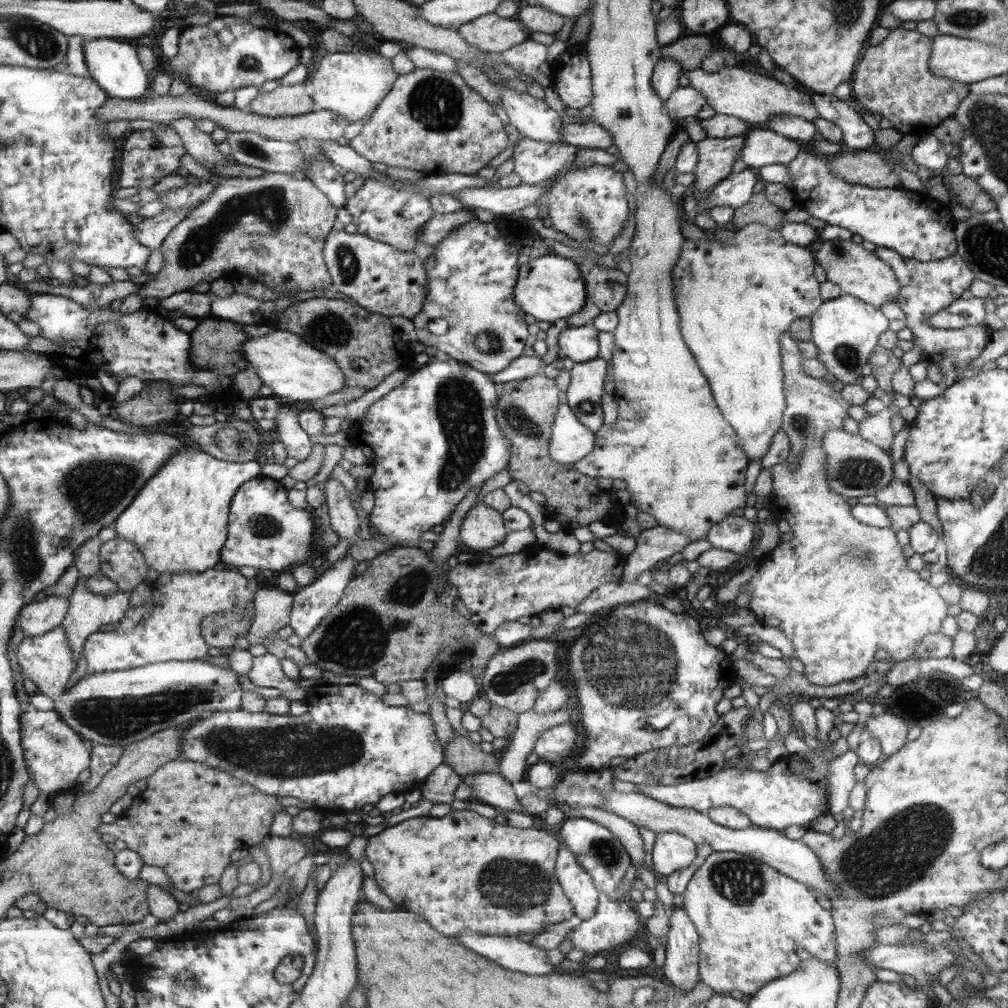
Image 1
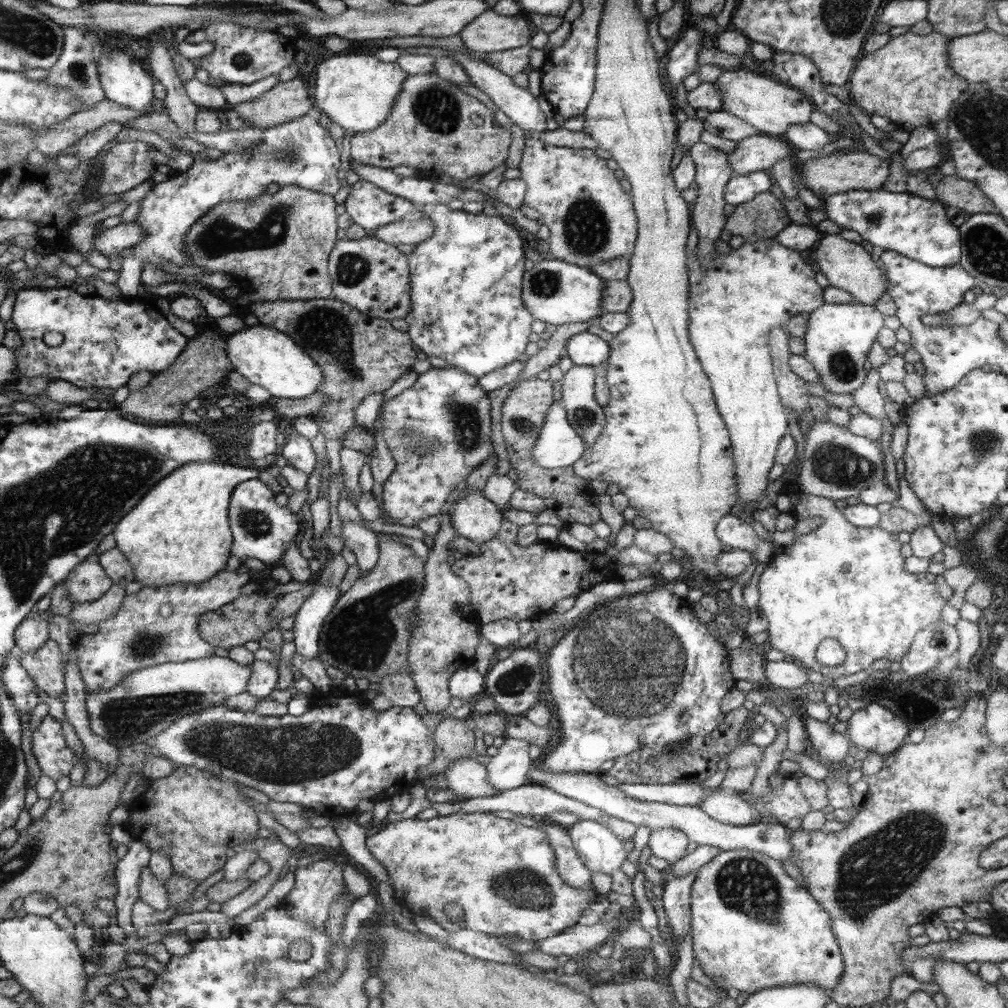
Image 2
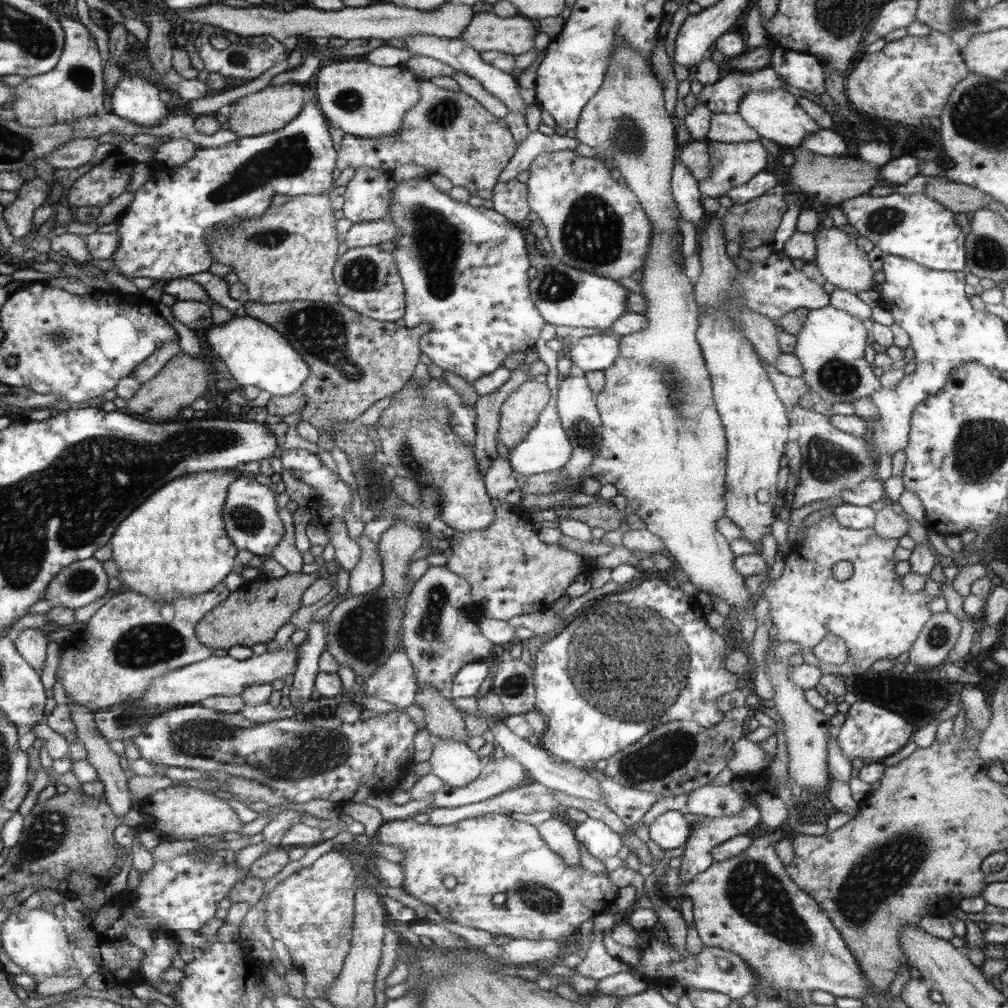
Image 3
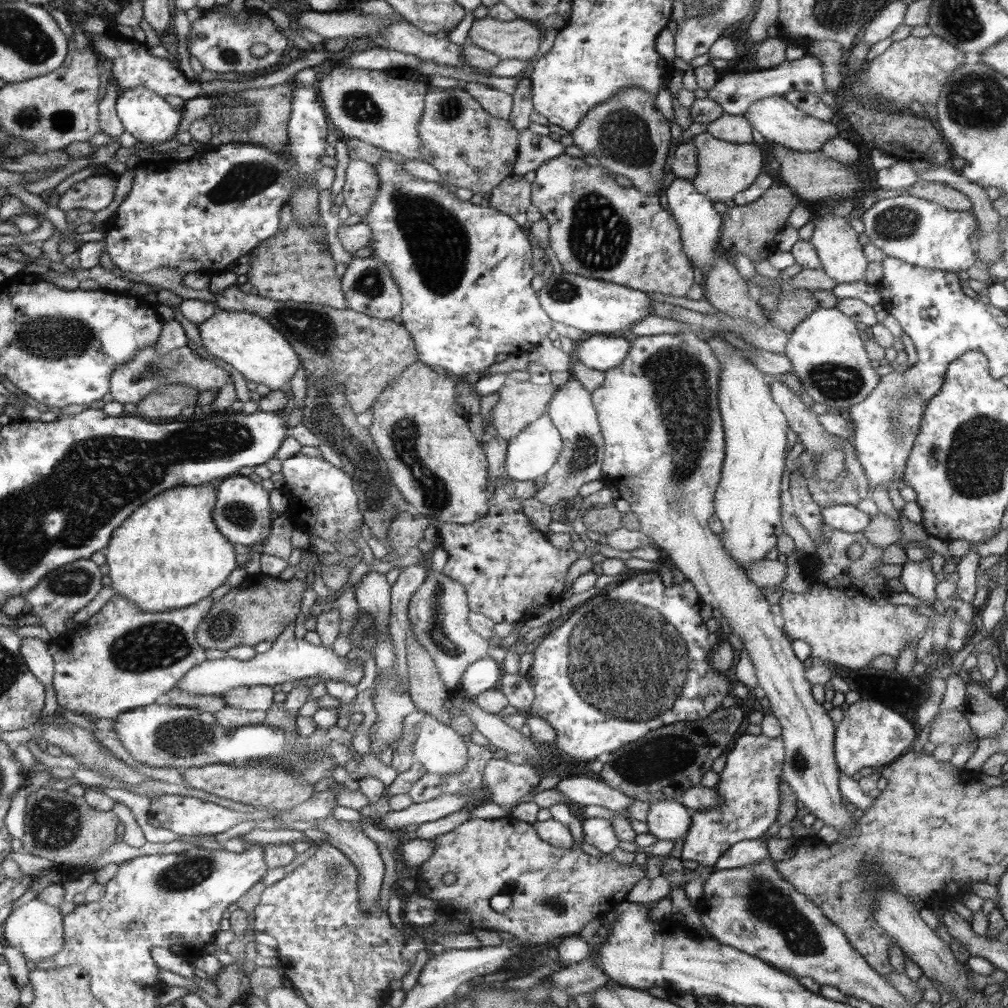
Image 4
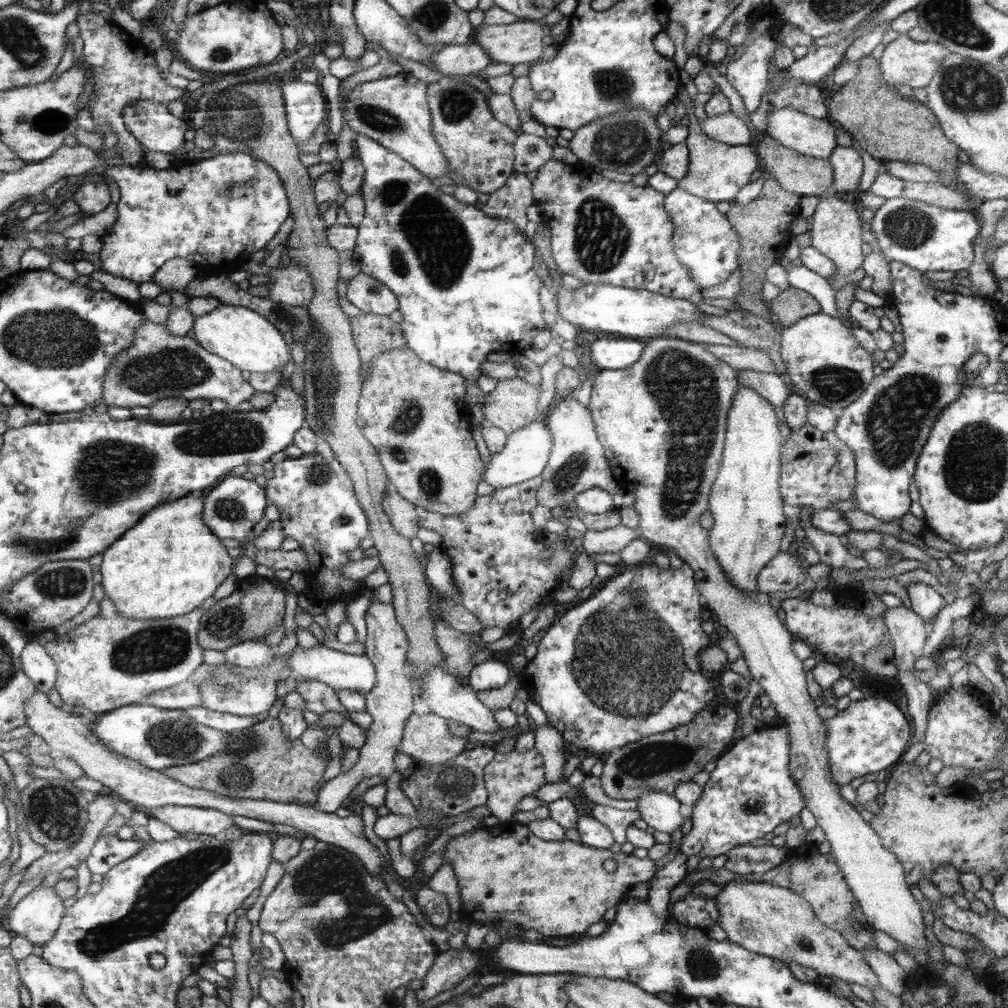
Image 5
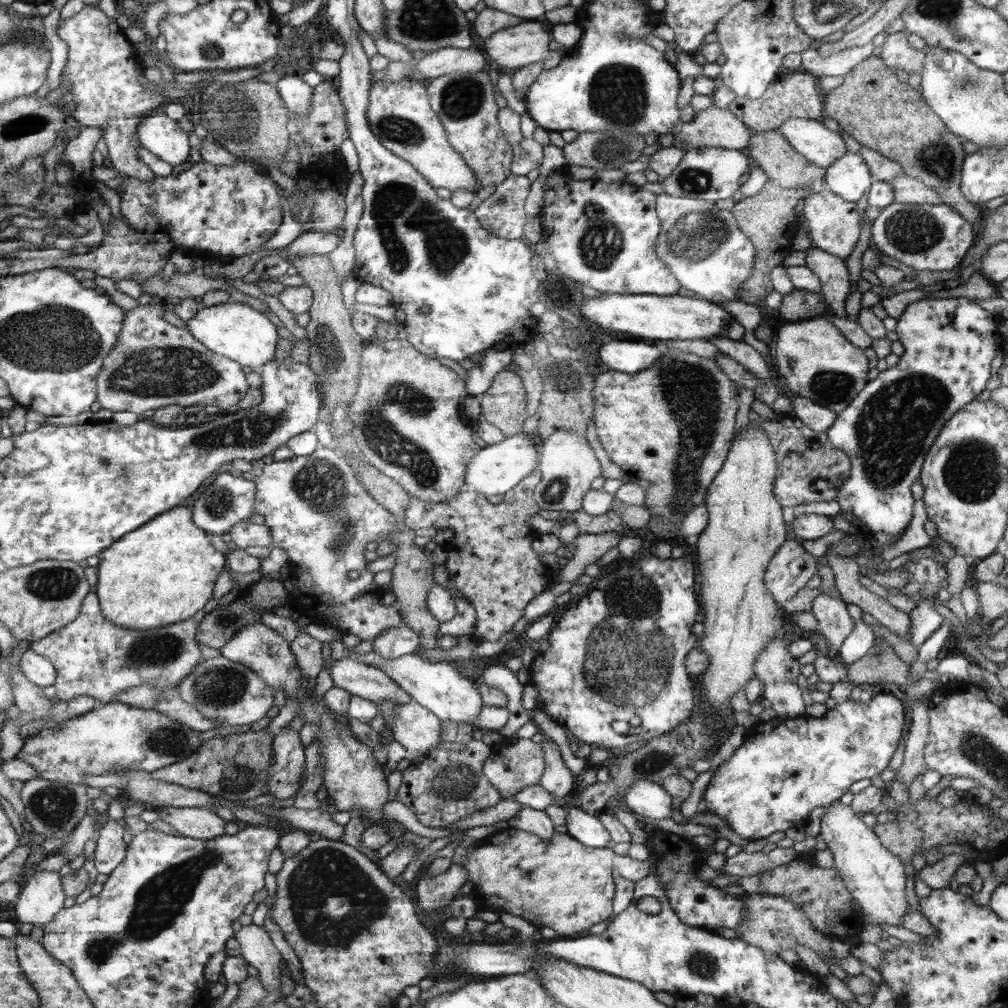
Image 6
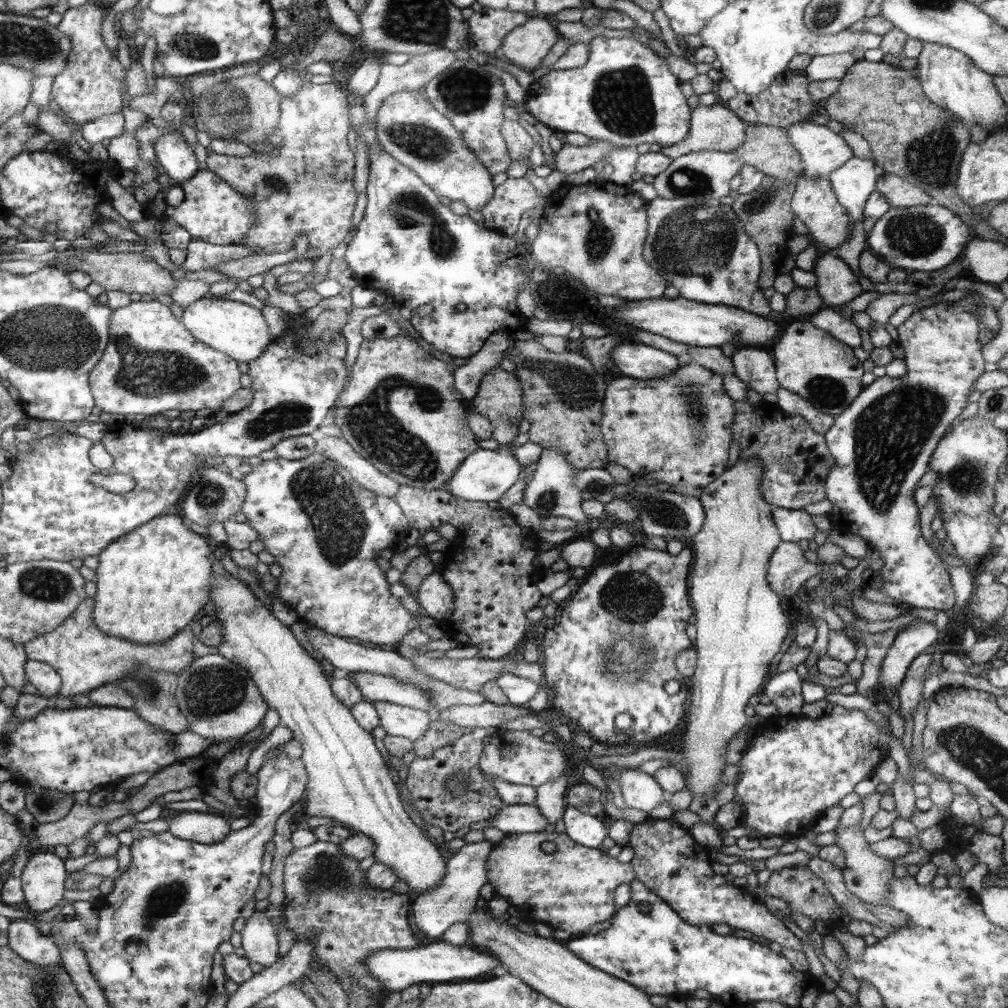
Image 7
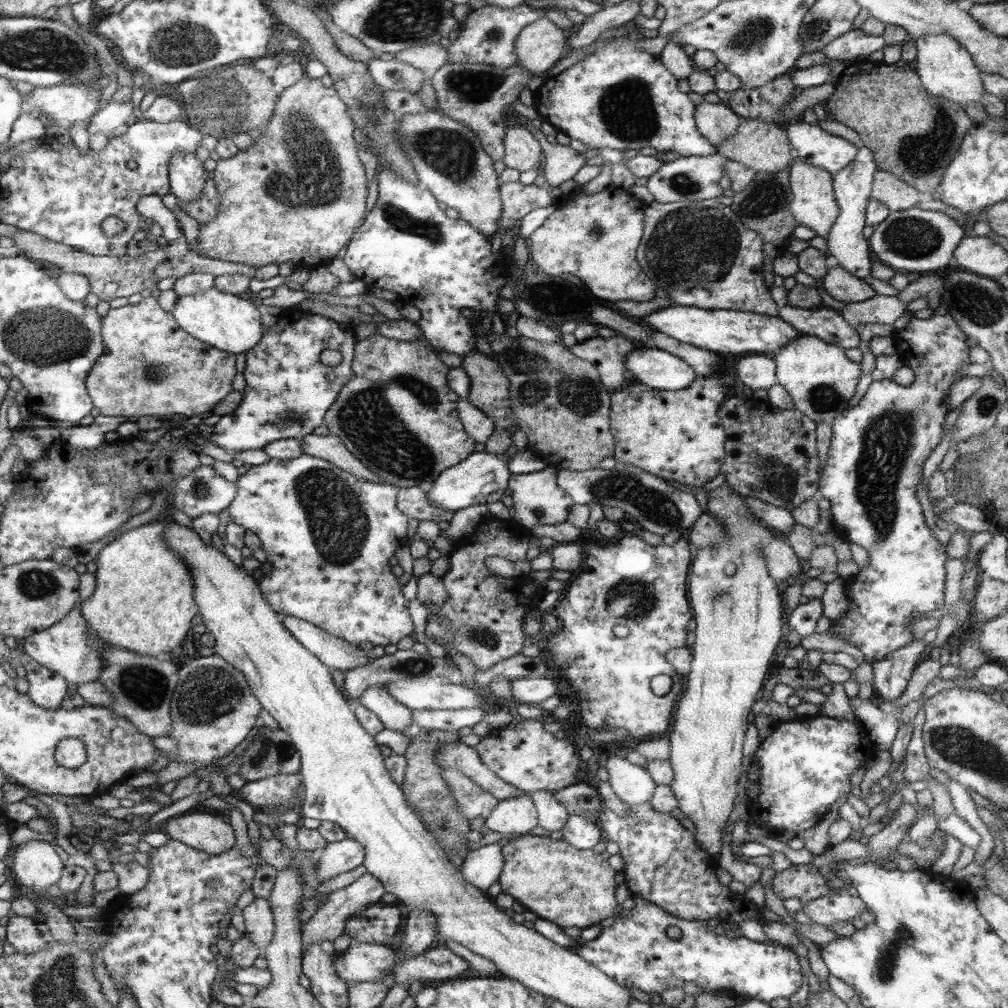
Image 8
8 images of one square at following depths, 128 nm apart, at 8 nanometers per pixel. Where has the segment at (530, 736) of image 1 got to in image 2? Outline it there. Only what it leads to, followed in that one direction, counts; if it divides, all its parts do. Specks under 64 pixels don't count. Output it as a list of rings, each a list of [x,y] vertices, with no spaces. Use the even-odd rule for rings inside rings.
[[[508,737],[504,740],[500,748],[498,748],[498,753],[491,756],[486,767],[489,773],[489,780],[496,790],[512,790],[525,785],[529,781],[529,770],[532,760],[530,760],[528,750],[529,744],[526,740]]]

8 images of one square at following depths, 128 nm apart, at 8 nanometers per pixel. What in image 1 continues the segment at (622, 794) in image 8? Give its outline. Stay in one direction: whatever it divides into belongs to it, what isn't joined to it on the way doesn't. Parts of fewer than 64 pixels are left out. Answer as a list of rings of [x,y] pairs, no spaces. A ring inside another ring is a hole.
[[[670,831],[655,833],[650,870],[665,878],[680,869],[692,866],[698,844],[683,834]]]

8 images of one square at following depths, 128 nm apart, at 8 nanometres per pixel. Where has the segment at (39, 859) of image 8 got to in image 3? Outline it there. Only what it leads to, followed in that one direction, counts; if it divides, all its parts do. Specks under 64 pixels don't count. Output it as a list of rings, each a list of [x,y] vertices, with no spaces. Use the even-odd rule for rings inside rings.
[[[23,906],[20,913],[11,915],[2,924],[1,941],[12,960],[22,967],[24,973],[31,974],[35,982],[40,984],[44,977],[66,976],[64,971],[68,965],[74,963],[74,948],[70,946],[64,928],[54,912]]]

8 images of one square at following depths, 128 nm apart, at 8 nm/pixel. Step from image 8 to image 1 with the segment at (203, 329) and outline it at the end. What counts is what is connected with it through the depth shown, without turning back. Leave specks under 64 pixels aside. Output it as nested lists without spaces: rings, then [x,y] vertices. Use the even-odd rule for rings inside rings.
[[[274,328],[263,336],[251,337],[244,343],[243,354],[263,384],[272,388],[273,397],[288,404],[320,400],[347,386],[347,377],[332,356],[287,330]]]

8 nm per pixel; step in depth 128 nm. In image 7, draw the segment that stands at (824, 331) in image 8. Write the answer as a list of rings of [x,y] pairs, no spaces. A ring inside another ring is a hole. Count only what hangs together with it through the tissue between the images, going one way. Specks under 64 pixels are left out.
[[[826,307],[804,319],[818,325],[836,337],[836,340],[843,341],[844,344],[851,345],[852,348],[862,346],[860,329],[850,319],[846,319],[838,308]]]

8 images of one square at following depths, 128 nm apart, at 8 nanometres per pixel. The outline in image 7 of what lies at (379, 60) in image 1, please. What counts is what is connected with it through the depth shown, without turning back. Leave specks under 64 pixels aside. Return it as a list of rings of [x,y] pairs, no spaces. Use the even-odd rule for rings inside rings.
[[[419,91],[390,94],[378,110],[378,136],[384,150],[414,169],[439,196],[451,202],[466,202],[470,210],[482,210],[494,198],[494,184],[488,167],[468,147],[462,133]]]

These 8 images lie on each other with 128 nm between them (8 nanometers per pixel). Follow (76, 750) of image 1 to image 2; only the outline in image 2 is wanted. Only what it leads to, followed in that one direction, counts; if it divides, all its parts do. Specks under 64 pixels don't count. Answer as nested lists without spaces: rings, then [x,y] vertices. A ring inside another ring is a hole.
[[[50,714],[42,719],[36,732],[32,733],[32,754],[42,774],[47,774],[55,782],[70,774],[76,757],[62,736],[60,722]]]

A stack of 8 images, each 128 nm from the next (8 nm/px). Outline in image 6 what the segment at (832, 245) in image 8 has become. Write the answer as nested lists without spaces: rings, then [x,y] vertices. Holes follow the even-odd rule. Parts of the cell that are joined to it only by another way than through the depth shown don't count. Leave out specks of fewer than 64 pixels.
[[[848,152],[827,168],[829,189],[843,200],[858,202],[872,182],[870,167],[858,153]]]

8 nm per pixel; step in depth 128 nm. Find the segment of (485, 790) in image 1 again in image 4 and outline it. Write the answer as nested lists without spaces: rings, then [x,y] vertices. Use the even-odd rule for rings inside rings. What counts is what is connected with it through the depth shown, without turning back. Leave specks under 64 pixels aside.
[[[427,717],[415,724],[412,745],[415,760],[424,765],[427,773],[458,773],[466,767],[470,756],[467,742],[450,724],[445,725],[434,717]]]

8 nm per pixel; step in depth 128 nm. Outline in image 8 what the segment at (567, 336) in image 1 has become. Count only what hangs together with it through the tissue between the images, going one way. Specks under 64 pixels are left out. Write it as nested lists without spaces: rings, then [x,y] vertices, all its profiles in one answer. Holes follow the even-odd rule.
[[[640,346],[628,355],[627,372],[638,383],[664,391],[688,388],[698,373],[683,357],[654,346]]]

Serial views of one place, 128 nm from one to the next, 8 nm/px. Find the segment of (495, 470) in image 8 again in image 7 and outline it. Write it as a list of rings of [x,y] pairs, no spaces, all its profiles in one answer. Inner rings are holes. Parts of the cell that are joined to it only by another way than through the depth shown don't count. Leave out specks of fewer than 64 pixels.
[[[514,444],[499,445],[499,447],[493,451],[478,448],[471,456],[468,456],[468,459],[464,460],[463,465],[447,481],[444,488],[451,493],[451,496],[458,497],[461,500],[482,503],[500,500],[522,478],[524,467],[510,454]]]

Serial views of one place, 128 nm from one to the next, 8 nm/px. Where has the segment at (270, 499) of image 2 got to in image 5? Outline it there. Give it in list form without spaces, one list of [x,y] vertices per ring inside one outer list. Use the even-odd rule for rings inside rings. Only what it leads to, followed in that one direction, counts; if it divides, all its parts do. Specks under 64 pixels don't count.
[[[234,474],[222,480],[214,489],[207,490],[203,494],[202,518],[212,529],[215,536],[223,538],[234,538],[241,544],[252,534],[252,528],[256,522],[262,520],[264,508],[268,504],[267,496],[264,496],[262,486],[258,486],[254,480],[246,480]]]

